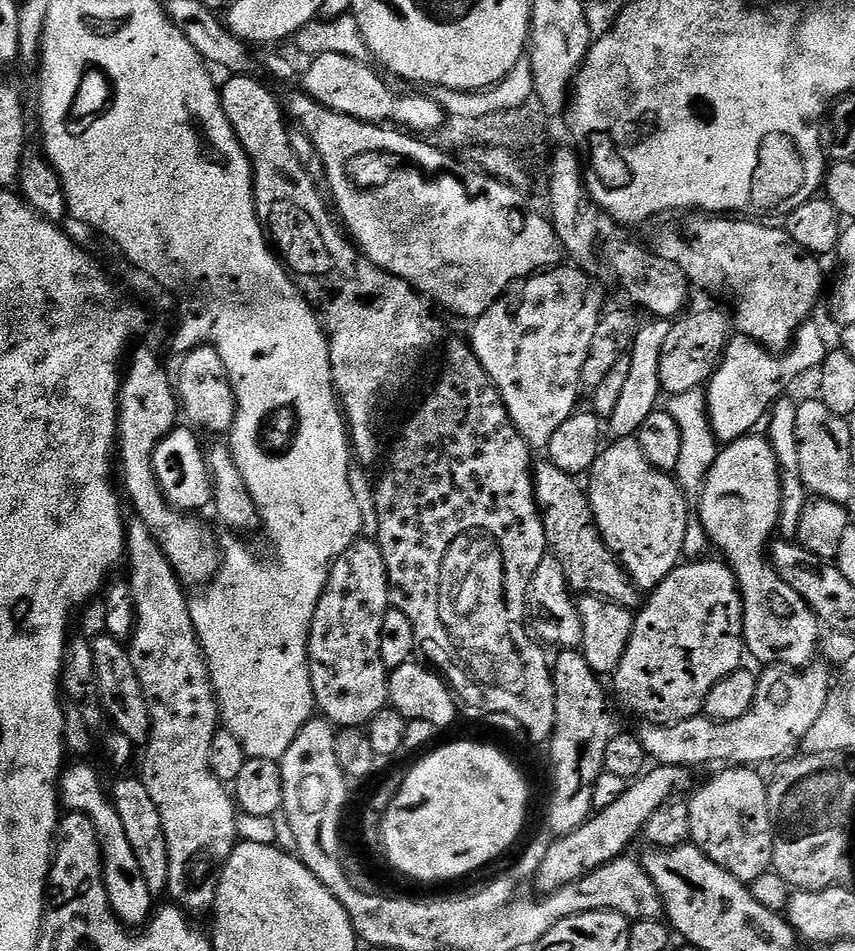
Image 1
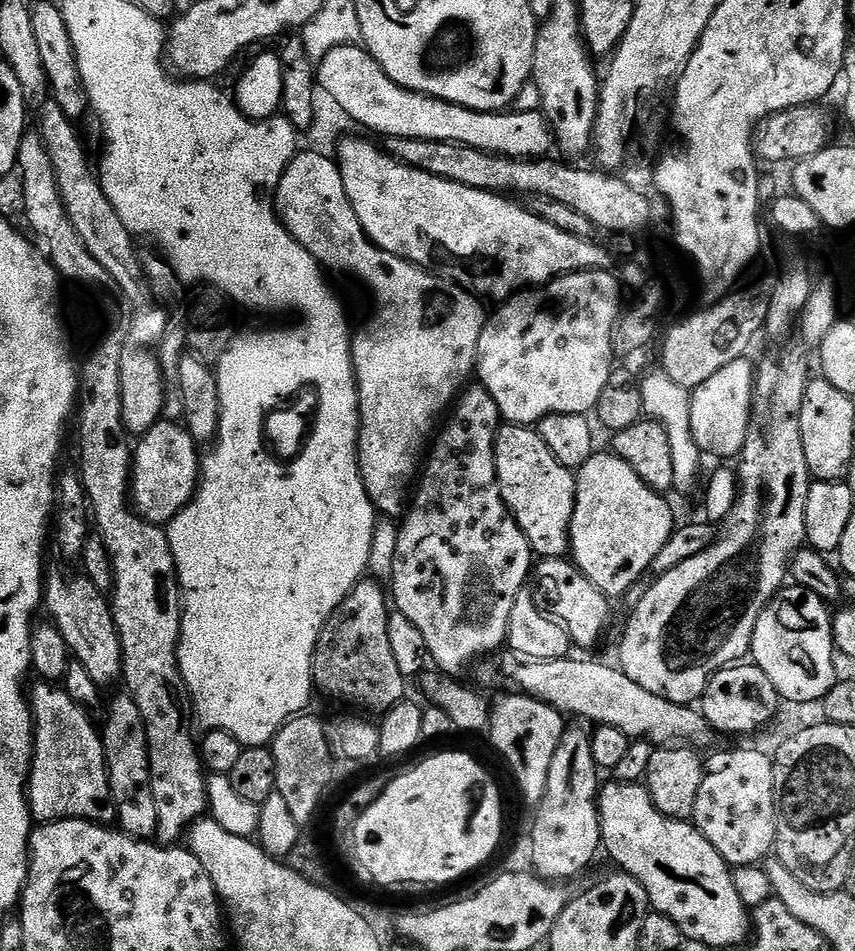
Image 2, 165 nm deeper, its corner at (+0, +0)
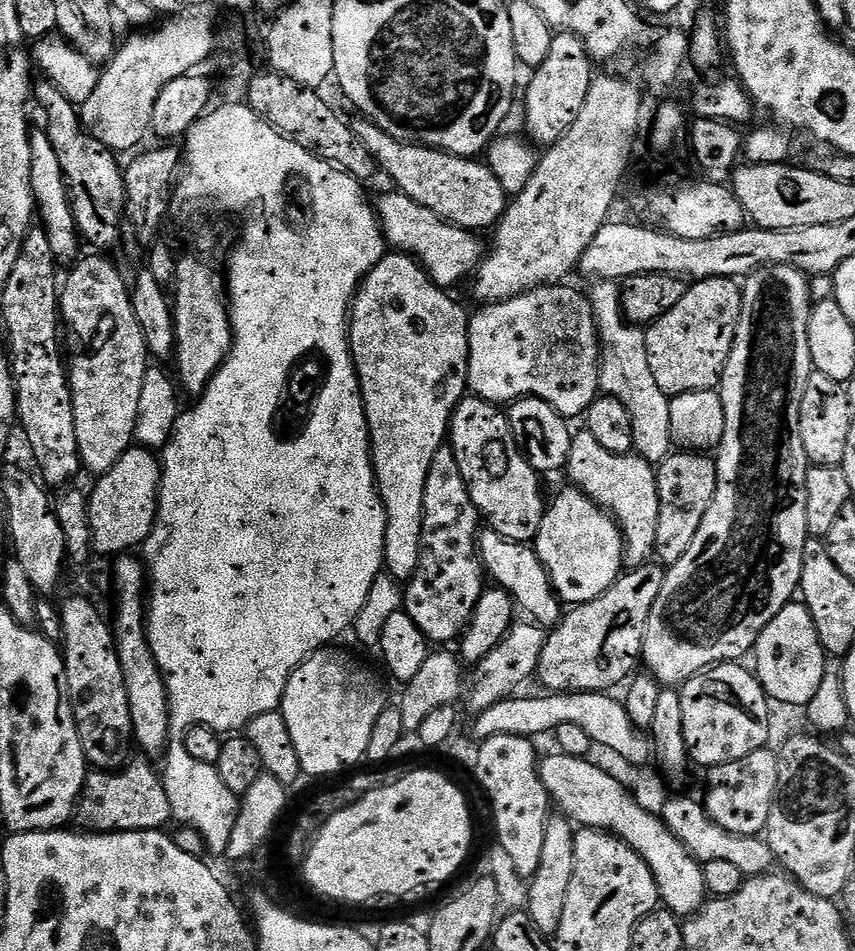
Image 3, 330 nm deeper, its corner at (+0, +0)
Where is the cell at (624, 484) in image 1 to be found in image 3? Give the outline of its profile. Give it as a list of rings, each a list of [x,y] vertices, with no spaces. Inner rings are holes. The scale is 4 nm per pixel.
[[[568,486],[565,492],[556,496],[556,501],[547,505],[542,526],[538,530],[534,547],[542,566],[548,572],[548,580],[552,589],[565,605],[575,606],[585,604],[610,590],[610,586],[619,580],[625,571],[624,535],[620,532],[620,525],[597,506],[589,496],[575,486]]]

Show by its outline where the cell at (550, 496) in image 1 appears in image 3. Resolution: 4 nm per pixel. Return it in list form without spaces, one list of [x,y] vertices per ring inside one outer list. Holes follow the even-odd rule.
[[[465,395],[459,406],[452,411],[450,447],[458,462],[458,470],[466,482],[466,490],[477,512],[486,521],[487,527],[502,534],[504,540],[513,540],[519,544],[535,541],[546,511],[546,499],[544,500],[544,492],[540,489],[542,476],[532,469],[530,462],[516,444],[507,415],[497,405],[481,396]]]

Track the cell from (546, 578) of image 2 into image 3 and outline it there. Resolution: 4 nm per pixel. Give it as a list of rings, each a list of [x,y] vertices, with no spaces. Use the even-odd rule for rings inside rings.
[[[484,530],[478,536],[480,561],[484,564],[487,579],[497,588],[504,589],[512,597],[515,607],[525,612],[531,623],[551,630],[562,619],[562,601],[552,589],[548,572],[542,566],[535,547],[531,543],[519,544],[513,540],[504,540],[502,534]]]

